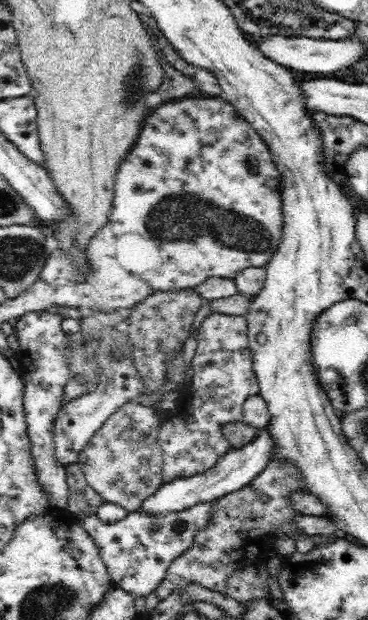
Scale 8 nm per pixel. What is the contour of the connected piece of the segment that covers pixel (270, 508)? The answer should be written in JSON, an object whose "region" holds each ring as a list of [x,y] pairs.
{"region":[[[272,461],[250,484],[214,501],[214,514],[208,520],[208,526],[196,532],[192,546],[177,556],[167,568],[164,580],[156,590],[160,602],[174,590],[182,590],[190,583],[224,593],[232,572],[247,565],[262,563],[266,556],[260,550],[263,538],[275,536],[275,539],[290,537],[296,540],[306,536],[293,526],[296,515],[327,516],[325,504],[307,490],[299,470],[293,465],[279,466]]]}

